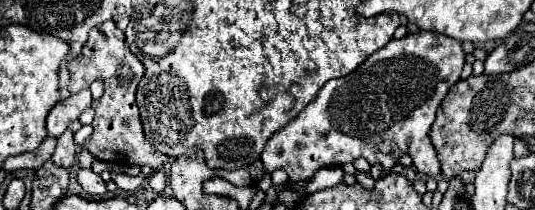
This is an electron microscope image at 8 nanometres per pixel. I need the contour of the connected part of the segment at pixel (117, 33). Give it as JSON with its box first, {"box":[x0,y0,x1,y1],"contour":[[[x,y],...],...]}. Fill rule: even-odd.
{"box":[68,21,168,169],"contour":[[[104,21],[90,29],[90,37],[86,45],[82,47],[80,55],[68,63],[70,71],[70,93],[78,93],[82,89],[88,89],[94,79],[104,81],[104,93],[100,99],[92,103],[96,109],[96,117],[92,123],[92,135],[84,143],[84,149],[88,149],[96,159],[116,165],[152,165],[158,169],[168,161],[168,157],[160,151],[156,151],[148,139],[144,137],[138,105],[134,101],[136,97],[136,85],[140,83],[144,75],[144,65],[136,55],[130,53],[124,33],[114,25],[114,21]]]}

